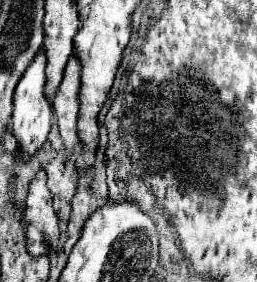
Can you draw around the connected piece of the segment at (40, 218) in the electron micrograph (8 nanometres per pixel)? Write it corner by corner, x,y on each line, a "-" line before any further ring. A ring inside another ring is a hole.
40,169
34,181
30,183
24,209
24,223
26,223
26,249
32,257
50,255
58,249
60,239
58,215
54,213
52,207
52,195
46,187
44,169

